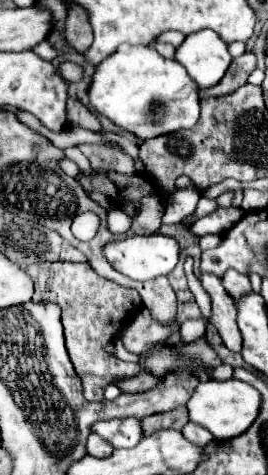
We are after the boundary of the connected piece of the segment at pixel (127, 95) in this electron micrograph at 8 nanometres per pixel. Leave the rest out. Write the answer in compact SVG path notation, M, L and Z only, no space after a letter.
M121 44L115 54L97 66L89 98L97 112L113 120L119 128L147 140L183 128L193 128L199 120L197 92L199 86L179 62L163 58L151 46Z

